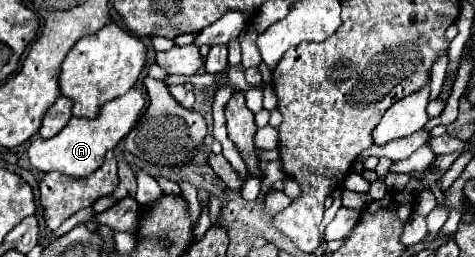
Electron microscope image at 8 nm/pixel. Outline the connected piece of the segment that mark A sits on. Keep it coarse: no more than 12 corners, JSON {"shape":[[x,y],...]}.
{"shape":[[132,87],[28,147],[38,171],[86,177],[146,107]]}

